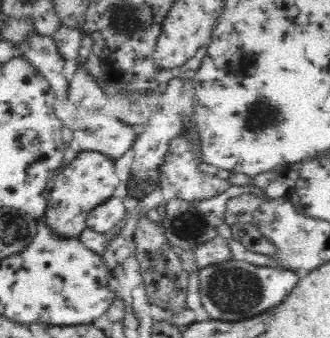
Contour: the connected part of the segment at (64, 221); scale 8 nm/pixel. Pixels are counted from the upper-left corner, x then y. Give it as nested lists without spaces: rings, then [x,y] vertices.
[[[79,152],[69,165],[61,168],[49,191],[44,224],[61,239],[78,239],[87,229],[88,214],[105,200],[120,193],[122,177],[119,163],[97,152]]]

